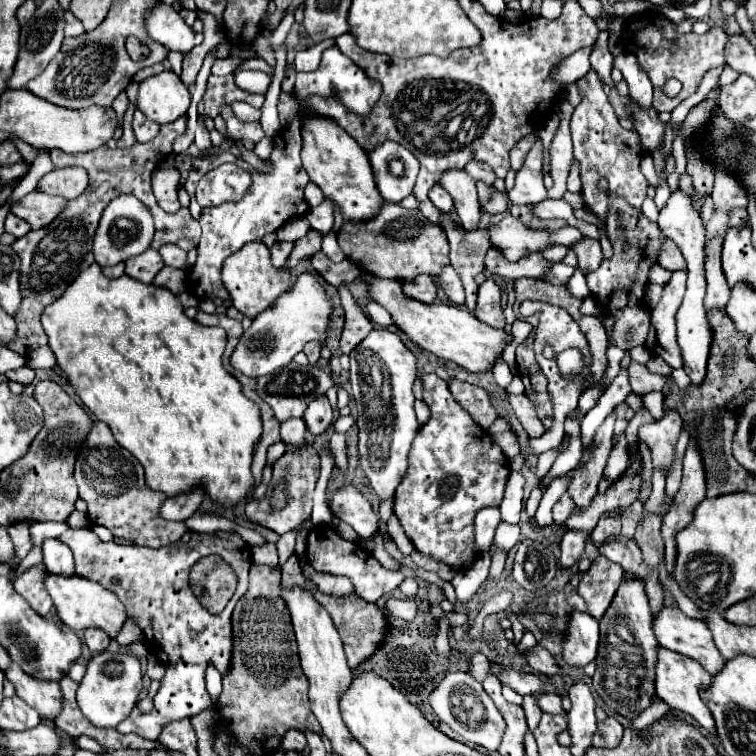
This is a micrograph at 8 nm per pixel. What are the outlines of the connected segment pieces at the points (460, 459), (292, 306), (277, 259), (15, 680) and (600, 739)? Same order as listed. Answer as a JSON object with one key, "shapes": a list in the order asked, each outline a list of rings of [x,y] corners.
{"shapes":[[[[420,374],[420,378],[432,416],[412,442],[406,476],[396,488],[394,514],[418,552],[466,572],[480,558],[474,544],[474,516],[484,506],[500,504],[510,468],[490,434],[456,404],[448,384],[436,374]]],[[[304,272],[296,280],[292,290],[276,300],[276,306],[272,306],[272,310],[264,310],[264,314],[258,314],[252,320],[252,326],[244,332],[234,354],[230,356],[230,364],[250,378],[268,376],[274,370],[290,364],[306,342],[324,340],[330,314],[332,300],[326,296],[320,282],[312,274]]],[[[276,242],[276,244],[270,248],[270,252],[272,252],[272,264],[282,268],[282,266],[286,264],[292,248],[294,248],[292,242]]],[[[16,662],[6,668],[6,678],[14,684],[16,694],[26,700],[32,708],[38,710],[42,718],[54,720],[56,714],[60,714],[60,686],[58,682],[44,682],[30,674],[26,674]]],[[[608,716],[606,720],[598,722],[598,728],[596,728],[594,736],[592,736],[592,744],[612,748],[612,746],[616,746],[616,742],[620,742],[622,732],[624,732],[624,726],[616,718]]]]}

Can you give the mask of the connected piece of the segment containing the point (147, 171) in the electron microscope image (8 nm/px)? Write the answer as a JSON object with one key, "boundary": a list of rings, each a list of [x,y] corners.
{"boundary":[[[182,116],[176,122],[164,124],[162,132],[158,136],[158,150],[156,150],[154,140],[150,140],[146,144],[136,142],[134,146],[124,148],[124,150],[110,150],[108,146],[100,146],[98,150],[78,152],[78,154],[66,154],[62,150],[50,150],[54,166],[82,166],[82,168],[86,168],[90,174],[90,186],[76,200],[68,202],[64,212],[50,226],[40,228],[36,232],[32,230],[12,244],[12,248],[20,256],[20,260],[24,260],[24,264],[28,264],[30,268],[20,268],[20,280],[24,280],[24,298],[22,298],[22,306],[16,314],[16,324],[18,324],[16,346],[8,346],[10,350],[18,352],[20,356],[28,356],[28,350],[46,344],[46,334],[44,334],[42,324],[40,324],[40,314],[50,302],[54,302],[66,290],[66,286],[76,278],[76,274],[80,274],[82,270],[86,270],[94,262],[92,238],[94,238],[98,220],[102,216],[102,210],[104,210],[104,206],[108,206],[108,202],[112,198],[116,198],[124,192],[132,192],[152,210],[154,222],[156,222],[156,234],[154,234],[152,248],[158,250],[164,242],[176,242],[180,248],[190,250],[198,244],[202,230],[200,224],[190,216],[190,210],[181,207],[174,214],[164,212],[158,206],[154,192],[150,188],[152,170],[160,164],[158,158],[172,152],[172,142],[184,130],[186,130],[186,116]]]}

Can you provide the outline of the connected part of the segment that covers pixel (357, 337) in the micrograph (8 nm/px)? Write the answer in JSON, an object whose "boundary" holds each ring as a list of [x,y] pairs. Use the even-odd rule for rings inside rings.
{"boundary":[[[344,284],[338,288],[338,294],[340,294],[344,314],[346,314],[344,332],[342,332],[342,338],[340,338],[340,350],[344,354],[350,354],[354,350],[354,346],[360,344],[372,332],[374,326],[372,326],[372,320],[364,314],[364,310],[350,296],[350,290]]]}

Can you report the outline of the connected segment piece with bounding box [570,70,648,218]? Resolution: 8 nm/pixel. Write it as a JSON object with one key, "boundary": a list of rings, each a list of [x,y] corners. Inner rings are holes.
{"boundary":[[[588,70],[582,78],[576,80],[576,88],[582,96],[580,104],[574,108],[572,120],[570,120],[570,132],[574,140],[574,158],[580,162],[580,176],[582,176],[582,198],[586,206],[598,214],[600,218],[606,218],[608,212],[608,192],[616,192],[618,196],[626,198],[632,206],[640,208],[646,198],[648,180],[640,172],[640,138],[636,132],[624,130],[618,122],[618,116],[608,102],[608,96],[604,94],[604,88],[600,84],[600,78],[596,70]],[[598,180],[608,180],[608,190],[600,192],[596,188]]]}

